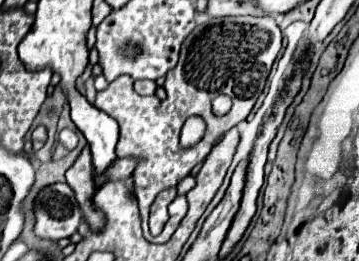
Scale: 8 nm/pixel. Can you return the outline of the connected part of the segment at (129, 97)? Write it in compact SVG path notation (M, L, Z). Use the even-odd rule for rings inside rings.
M227 16L227 18L203 18L195 30L187 36L187 40L183 42L181 54L179 54L179 62L177 66L167 72L165 76L165 90L167 90L167 98L159 100L157 96L139 96L133 90L133 80L129 76L119 76L115 82L109 84L107 90L97 92L97 100L95 106L99 110L103 110L105 114L109 114L111 118L117 120L119 124L119 144L117 144L117 156L133 156L135 160L139 160L135 172L133 172L133 180L135 180L135 194L139 200L139 212L141 212L141 222L143 222L143 236L149 242L155 244L163 244L169 238L155 238L149 234L149 226L147 226L147 218L149 218L149 206L155 200L155 196L171 186L177 186L185 176L191 174L193 166L201 164L207 154L211 152L215 140L219 136L223 136L227 130L231 130L231 126L237 126L239 122L243 122L249 112L253 110L261 90L265 88L265 80L269 76L269 70L277 58L281 50L281 30L275 24L275 20L271 16L261 16L261 18L253 18L253 16ZM225 92L227 96L233 98L233 108L229 110L229 114L217 118L211 112L211 100L219 94ZM191 114L201 114L201 118L207 124L207 132L201 138L201 142L197 142L191 148L181 148L179 144L179 132L183 122L191 116Z

